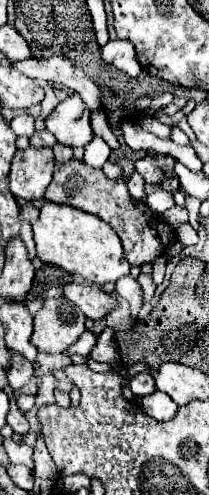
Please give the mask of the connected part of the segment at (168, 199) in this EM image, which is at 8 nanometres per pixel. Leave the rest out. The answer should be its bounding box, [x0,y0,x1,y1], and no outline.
[147,187,175,215]

